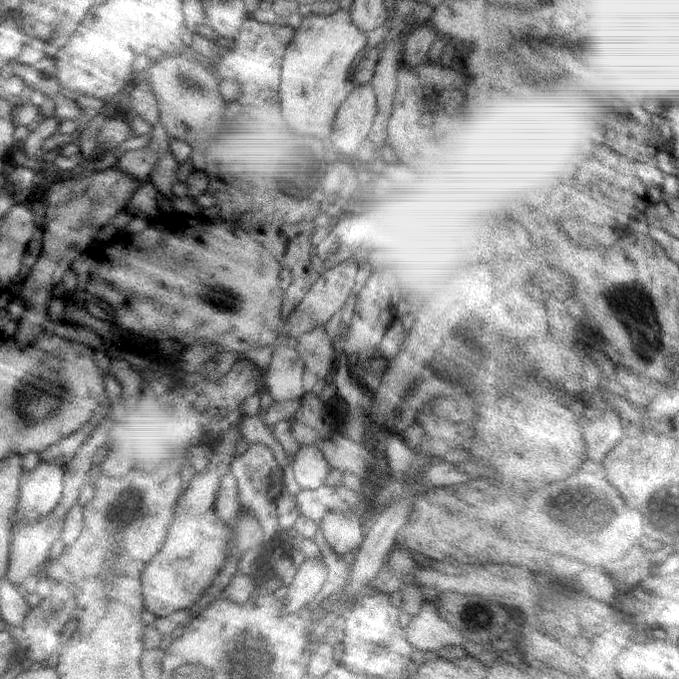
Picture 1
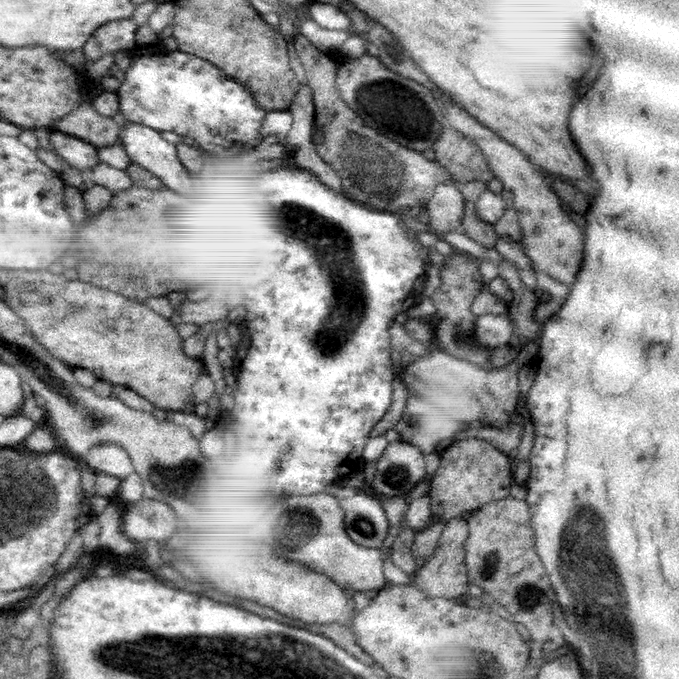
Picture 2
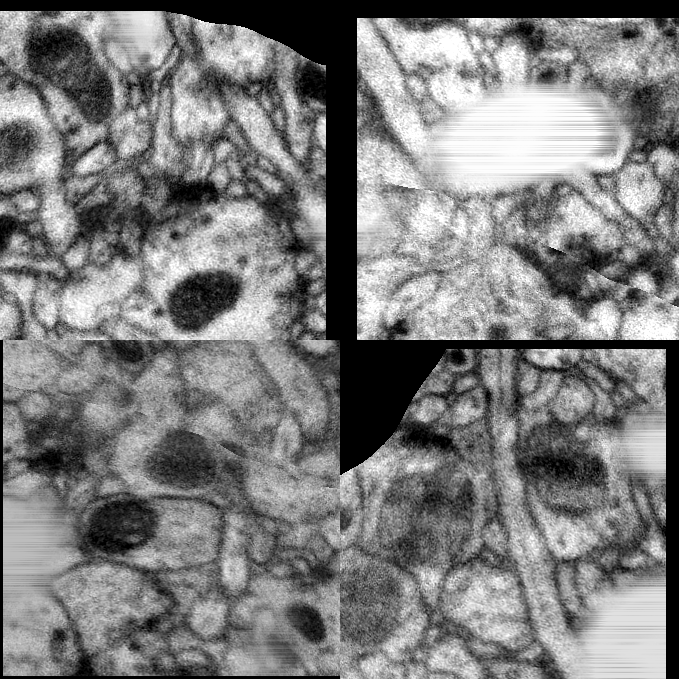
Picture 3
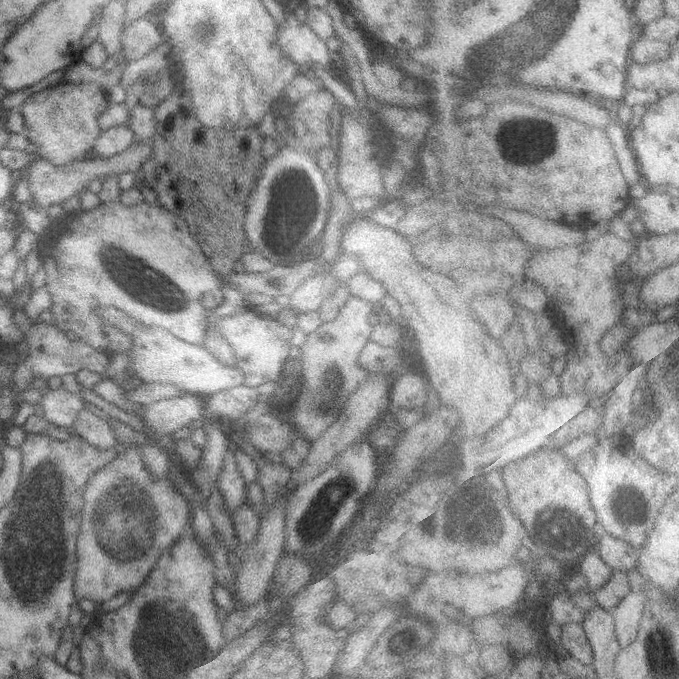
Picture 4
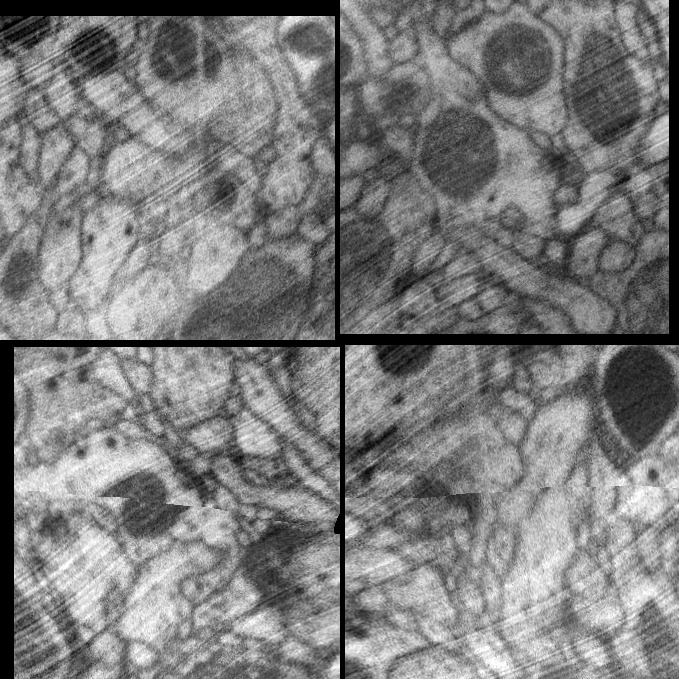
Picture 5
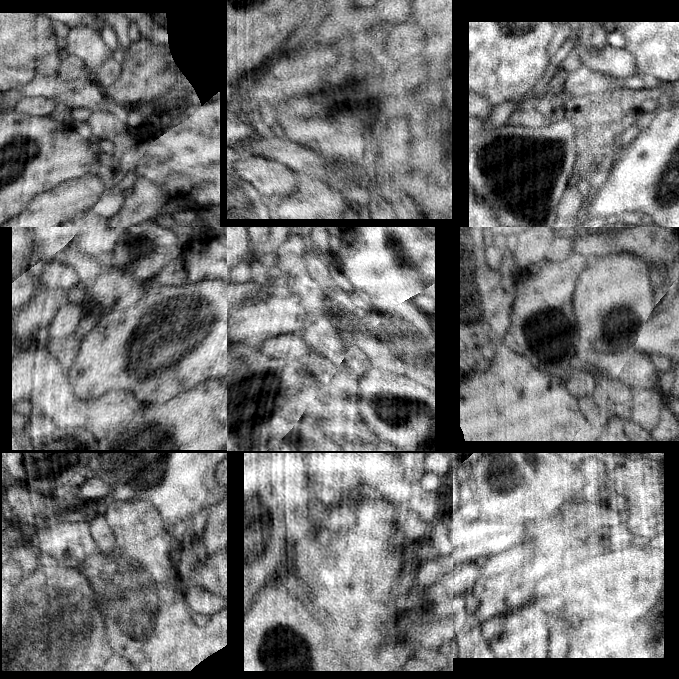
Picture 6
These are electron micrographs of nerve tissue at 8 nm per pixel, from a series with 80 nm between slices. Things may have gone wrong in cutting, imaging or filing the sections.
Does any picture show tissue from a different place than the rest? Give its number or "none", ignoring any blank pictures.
2

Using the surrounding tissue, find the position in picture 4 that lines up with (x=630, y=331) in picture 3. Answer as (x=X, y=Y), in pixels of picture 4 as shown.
(x=417, y=36)

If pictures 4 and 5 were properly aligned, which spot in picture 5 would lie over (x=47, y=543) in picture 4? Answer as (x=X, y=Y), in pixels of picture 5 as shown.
(x=590, y=85)

